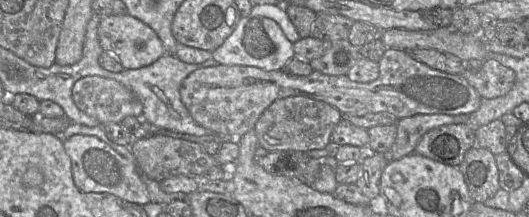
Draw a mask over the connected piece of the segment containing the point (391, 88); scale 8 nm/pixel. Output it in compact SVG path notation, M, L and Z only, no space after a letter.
M387 48L378 65L377 79L369 83L360 83L352 81L347 75L326 75L314 70L308 76L292 76L285 70L266 71L251 66L219 64L213 67L203 67L190 73L182 82L180 97L194 121L200 126L215 133L239 136L254 129L261 114L275 100L293 96L323 101L335 107L341 114L364 116L371 113L389 113L397 119L428 114L470 115L480 107L481 97L464 76L430 68L413 59L407 51Z

